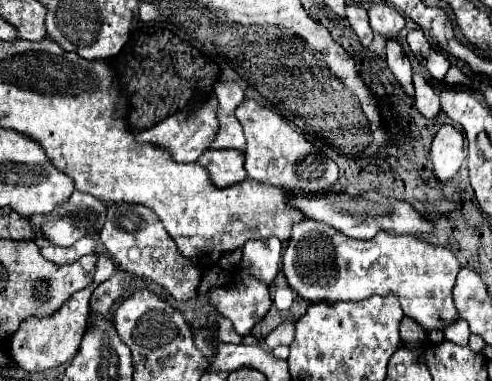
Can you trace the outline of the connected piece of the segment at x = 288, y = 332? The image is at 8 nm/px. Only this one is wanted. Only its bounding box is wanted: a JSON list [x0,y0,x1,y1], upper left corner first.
[264,323,294,349]

